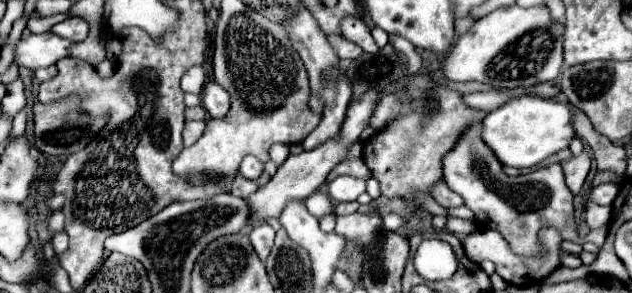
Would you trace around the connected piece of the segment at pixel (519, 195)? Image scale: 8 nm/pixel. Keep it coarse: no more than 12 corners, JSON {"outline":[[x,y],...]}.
{"outline":[[471,126],[443,180],[519,256],[545,254],[537,232],[579,242],[561,164],[517,178]]}

